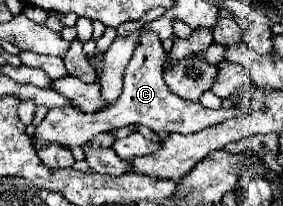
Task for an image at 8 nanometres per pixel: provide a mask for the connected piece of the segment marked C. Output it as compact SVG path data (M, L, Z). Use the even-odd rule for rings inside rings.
M150 30L140 32L140 40L136 42L134 54L124 70L124 90L122 90L120 98L110 108L104 108L96 114L84 114L80 110L76 112L70 108L64 108L64 110L54 108L40 122L40 126L34 132L34 138L42 144L58 142L66 148L74 148L74 146L86 144L100 132L108 132L112 128L122 128L122 126L130 126L130 124L142 124L142 126L152 128L154 132L192 134L192 132L204 130L208 126L214 126L226 118L242 114L240 108L238 110L236 108L210 110L198 102L188 102L188 100L172 94L172 90L168 90L168 86L162 78L162 66L166 60L168 60L168 52L164 52L158 34L150 32Z

